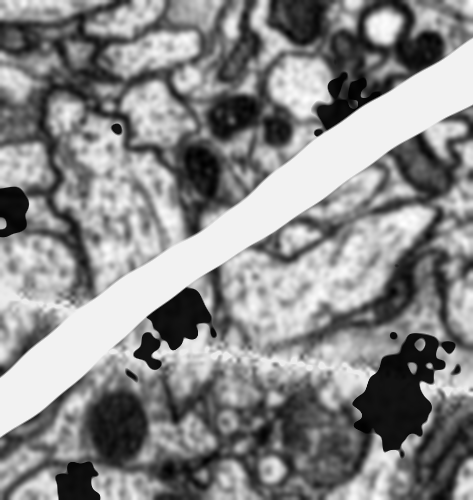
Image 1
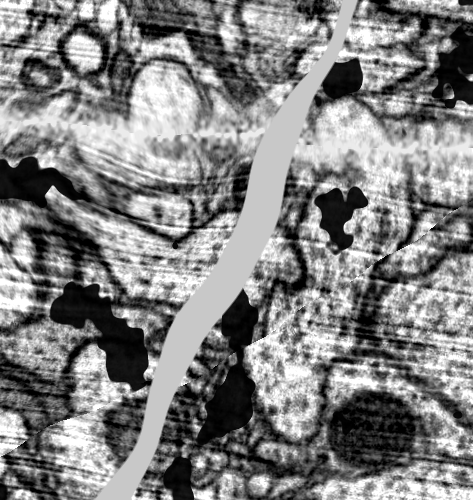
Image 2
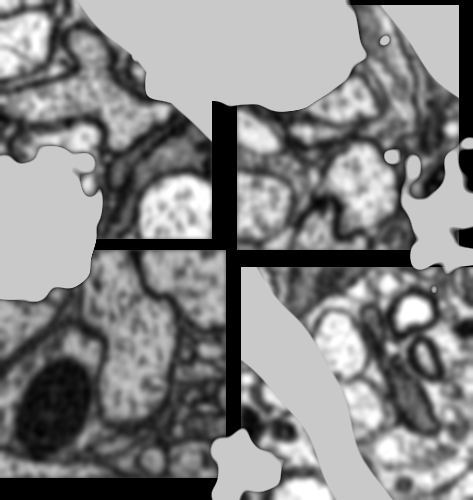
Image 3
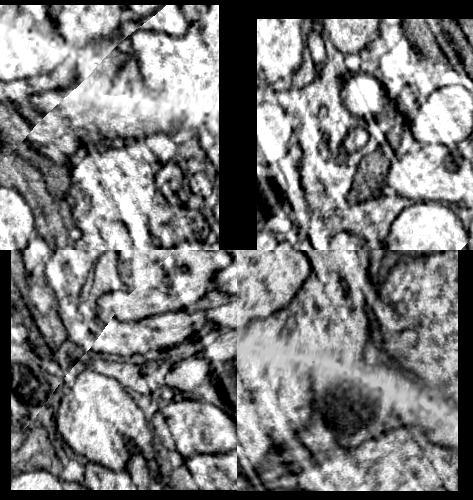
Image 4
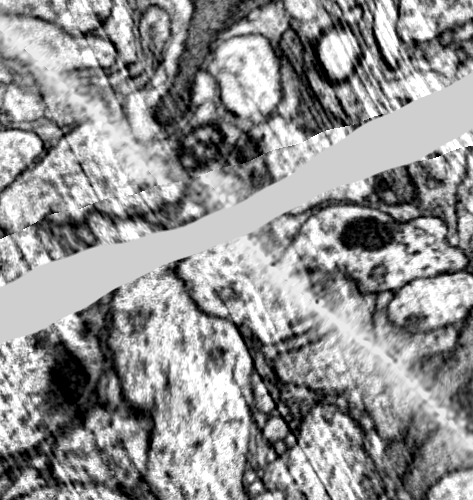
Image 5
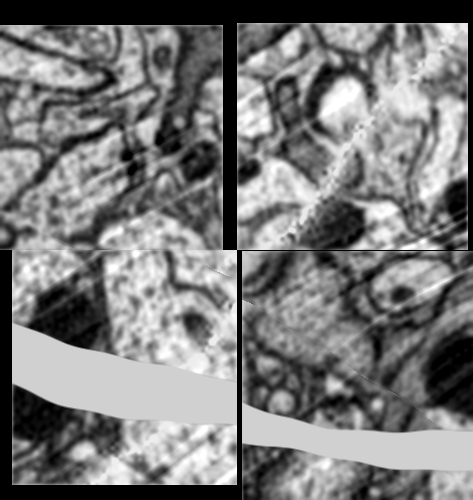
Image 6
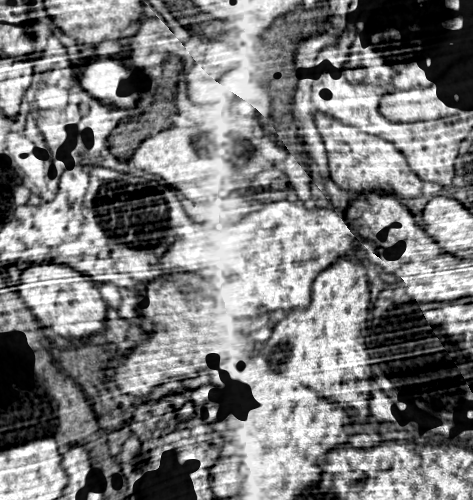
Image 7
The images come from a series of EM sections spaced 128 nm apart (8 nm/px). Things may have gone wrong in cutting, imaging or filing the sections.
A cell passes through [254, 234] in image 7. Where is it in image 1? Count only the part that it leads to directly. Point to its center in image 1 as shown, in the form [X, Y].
[269, 296]

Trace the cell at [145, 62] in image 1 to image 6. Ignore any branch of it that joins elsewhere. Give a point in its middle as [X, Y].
[1, 58]

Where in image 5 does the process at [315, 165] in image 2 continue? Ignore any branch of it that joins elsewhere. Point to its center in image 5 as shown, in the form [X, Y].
[98, 163]

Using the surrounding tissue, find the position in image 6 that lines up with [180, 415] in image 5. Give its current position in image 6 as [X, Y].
[168, 354]

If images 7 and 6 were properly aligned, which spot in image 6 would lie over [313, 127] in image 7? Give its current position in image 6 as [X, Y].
[145, 108]

